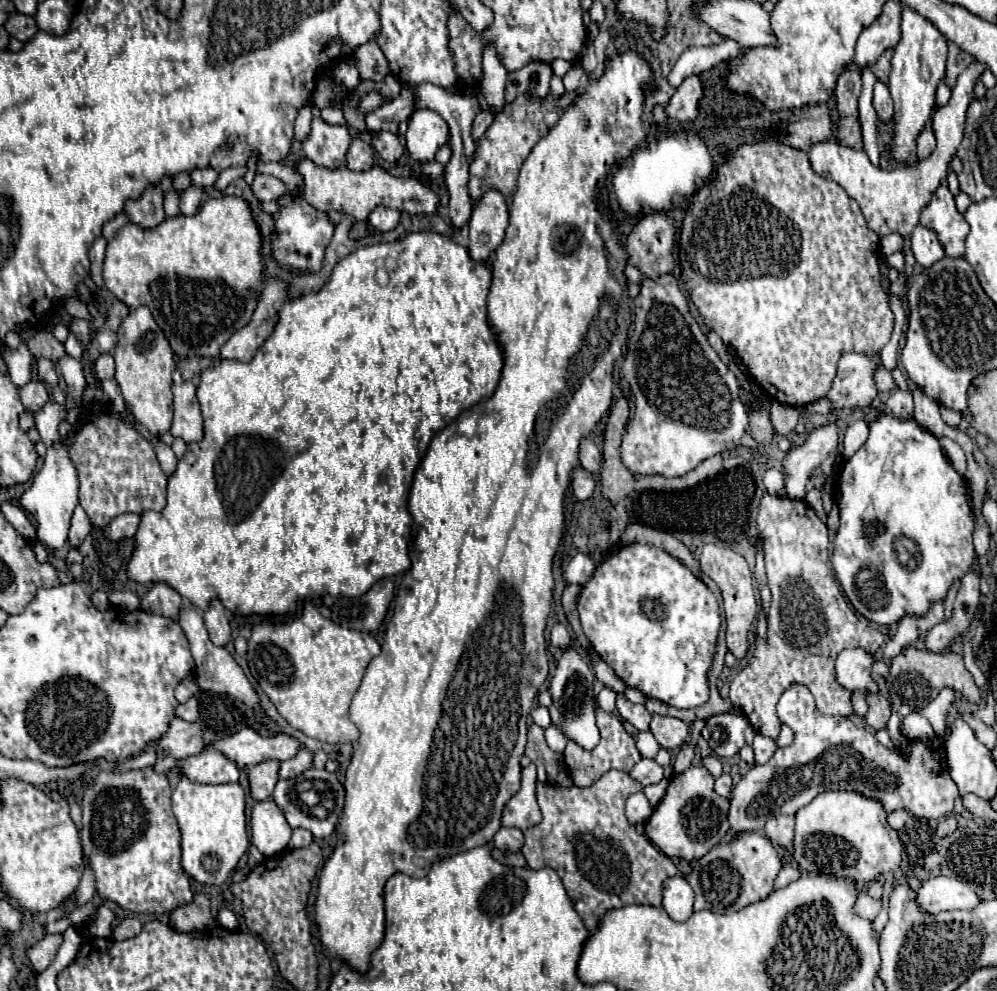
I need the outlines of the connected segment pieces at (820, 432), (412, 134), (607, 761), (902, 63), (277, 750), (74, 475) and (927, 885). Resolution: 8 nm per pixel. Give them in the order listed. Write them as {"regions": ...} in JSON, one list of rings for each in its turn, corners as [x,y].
{"regions":[[[[836,423],[814,429],[806,441],[784,457],[784,471],[788,473],[786,491],[790,499],[802,501],[806,495],[806,481],[810,473],[838,447],[840,429]]],[[[420,109],[412,113],[406,131],[406,147],[416,161],[420,163],[432,161],[434,153],[446,143],[448,125],[438,113],[430,109]]],[[[596,705],[596,723],[598,723],[598,729],[600,729],[600,735],[602,735],[600,745],[596,749],[584,751],[578,745],[572,745],[572,741],[566,747],[566,767],[568,767],[570,777],[572,777],[572,781],[574,781],[576,787],[588,787],[588,785],[592,785],[596,779],[600,779],[610,769],[618,769],[618,771],[630,773],[632,767],[636,765],[636,761],[642,759],[640,753],[638,753],[638,749],[634,747],[634,739],[626,733],[622,721],[616,715],[610,715],[610,713],[602,711]]],[[[902,5],[902,37],[894,47],[892,69],[890,69],[890,93],[894,99],[894,135],[886,145],[886,155],[890,161],[902,163],[906,167],[914,167],[916,157],[916,139],[924,125],[932,117],[934,109],[934,95],[938,83],[944,79],[946,73],[946,37],[920,13]]],[[[242,727],[234,735],[222,739],[222,741],[214,741],[210,745],[214,749],[220,749],[240,769],[242,769],[242,765],[252,767],[252,765],[258,765],[268,759],[278,759],[278,761],[292,759],[302,747],[302,743],[290,735],[278,733],[272,737],[262,737],[260,733],[256,733],[250,727]]],[[[56,441],[48,447],[48,453],[44,457],[42,469],[34,475],[32,487],[22,495],[20,499],[22,509],[32,513],[38,521],[38,539],[48,545],[50,549],[60,549],[68,539],[68,527],[74,507],[78,505],[78,471],[74,463],[70,461],[68,449]]],[[[934,877],[922,883],[918,889],[920,907],[928,913],[950,911],[950,909],[966,909],[972,911],[980,897],[968,887],[966,881],[952,877]]]]}

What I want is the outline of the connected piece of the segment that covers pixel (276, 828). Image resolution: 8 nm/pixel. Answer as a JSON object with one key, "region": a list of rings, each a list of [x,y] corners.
{"region":[[[272,799],[254,805],[250,823],[251,842],[258,847],[262,855],[272,857],[286,849],[292,829],[284,813],[278,809],[278,805]]]}

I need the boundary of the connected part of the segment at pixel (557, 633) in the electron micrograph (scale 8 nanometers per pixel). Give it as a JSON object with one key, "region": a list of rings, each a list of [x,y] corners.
{"region":[[[557,623],[550,632],[550,644],[565,649],[571,644],[568,628],[563,623]]]}

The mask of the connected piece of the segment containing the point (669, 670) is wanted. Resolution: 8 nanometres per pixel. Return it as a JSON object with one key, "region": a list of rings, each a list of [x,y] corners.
{"region":[[[632,543],[606,555],[580,593],[578,615],[592,649],[612,665],[628,687],[636,687],[646,697],[660,699],[676,709],[690,709],[708,701],[706,675],[716,653],[716,637],[720,631],[718,603],[714,593],[666,551]]]}

